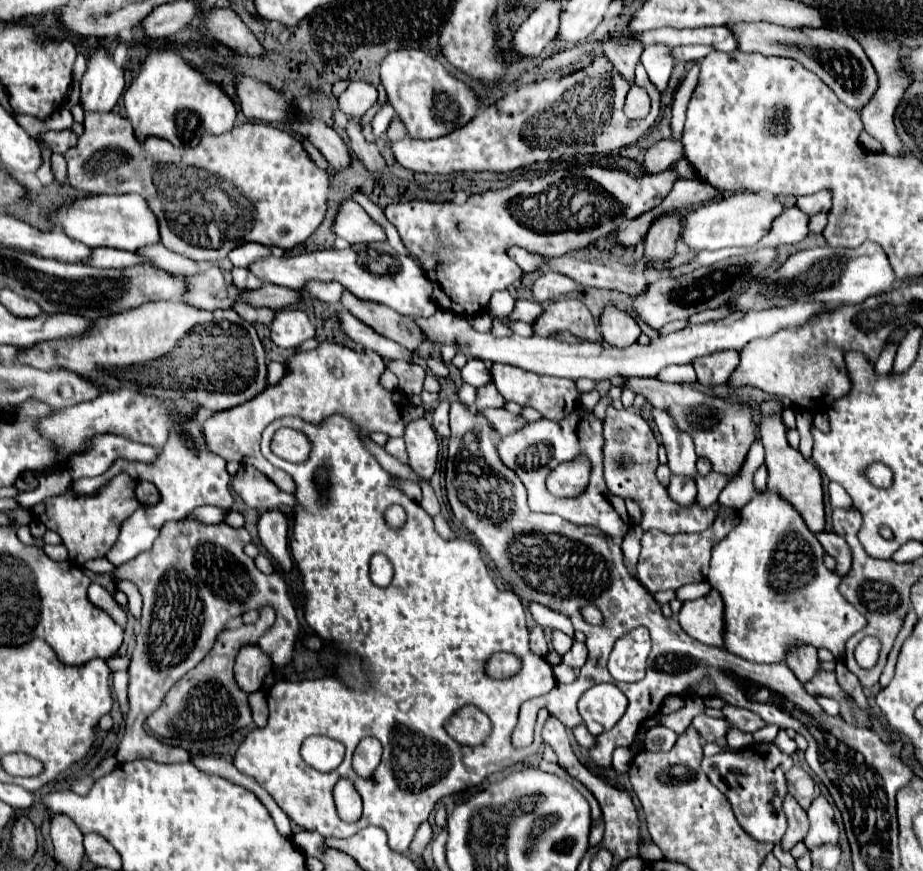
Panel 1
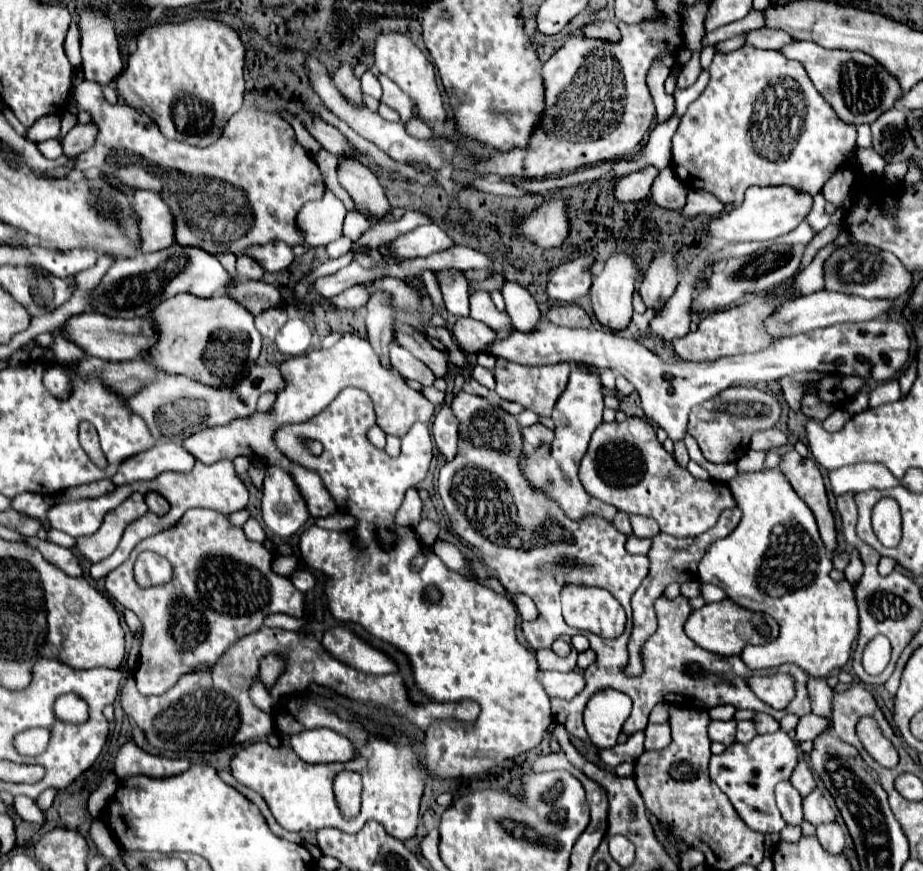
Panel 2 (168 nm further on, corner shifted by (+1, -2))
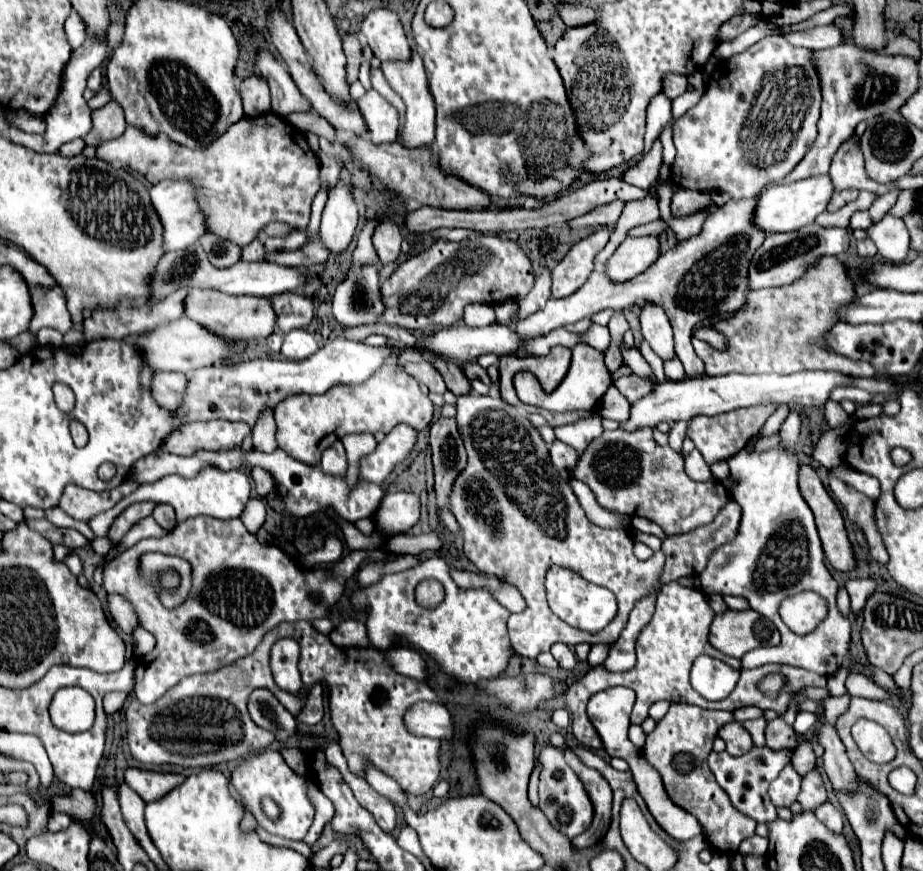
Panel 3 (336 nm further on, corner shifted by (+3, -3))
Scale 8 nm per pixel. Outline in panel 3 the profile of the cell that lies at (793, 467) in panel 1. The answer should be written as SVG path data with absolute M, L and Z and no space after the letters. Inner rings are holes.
M805 464L801 466L801 470L799 470L799 488L801 488L801 494L803 494L805 502L813 510L815 520L817 520L817 530L819 530L819 536L821 536L821 542L823 542L823 552L825 552L827 562L837 572L851 572L857 566L857 560L855 560L855 554L853 554L853 548L851 548L851 542L849 542L849 536L847 536L847 530L845 530L843 516L841 516L839 508L835 506L835 502L831 500L831 496L827 494L827 490L823 488L819 476L815 474L815 470L811 466L805 466Z

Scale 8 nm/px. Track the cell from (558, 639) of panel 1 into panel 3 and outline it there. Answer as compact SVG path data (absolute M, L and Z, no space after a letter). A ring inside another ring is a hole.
M555 644L555 646L551 648L551 654L553 654L555 660L559 662L559 666L565 668L565 670L575 668L575 664L577 664L577 656L575 656L573 648L567 646L567 644Z

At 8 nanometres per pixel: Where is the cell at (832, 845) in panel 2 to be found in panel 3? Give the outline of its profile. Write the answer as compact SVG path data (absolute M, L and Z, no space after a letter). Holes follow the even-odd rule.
M825 800L817 810L815 810L817 818L823 820L825 826L829 826L829 830L835 830L835 832L841 832L843 830L843 810L839 804L831 802L831 800Z

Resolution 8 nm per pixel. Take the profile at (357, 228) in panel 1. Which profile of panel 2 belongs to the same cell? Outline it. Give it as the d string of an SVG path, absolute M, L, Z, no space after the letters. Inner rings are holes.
M327 189L321 201L303 205L301 213L297 215L297 223L305 229L307 245L319 247L343 237L345 215L345 205Z

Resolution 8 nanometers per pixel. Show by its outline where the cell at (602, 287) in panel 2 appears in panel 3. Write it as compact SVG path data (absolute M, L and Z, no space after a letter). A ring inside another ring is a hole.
M657 236L625 238L615 254L609 258L605 272L615 282L625 282L629 278L645 272L659 258L661 242Z

